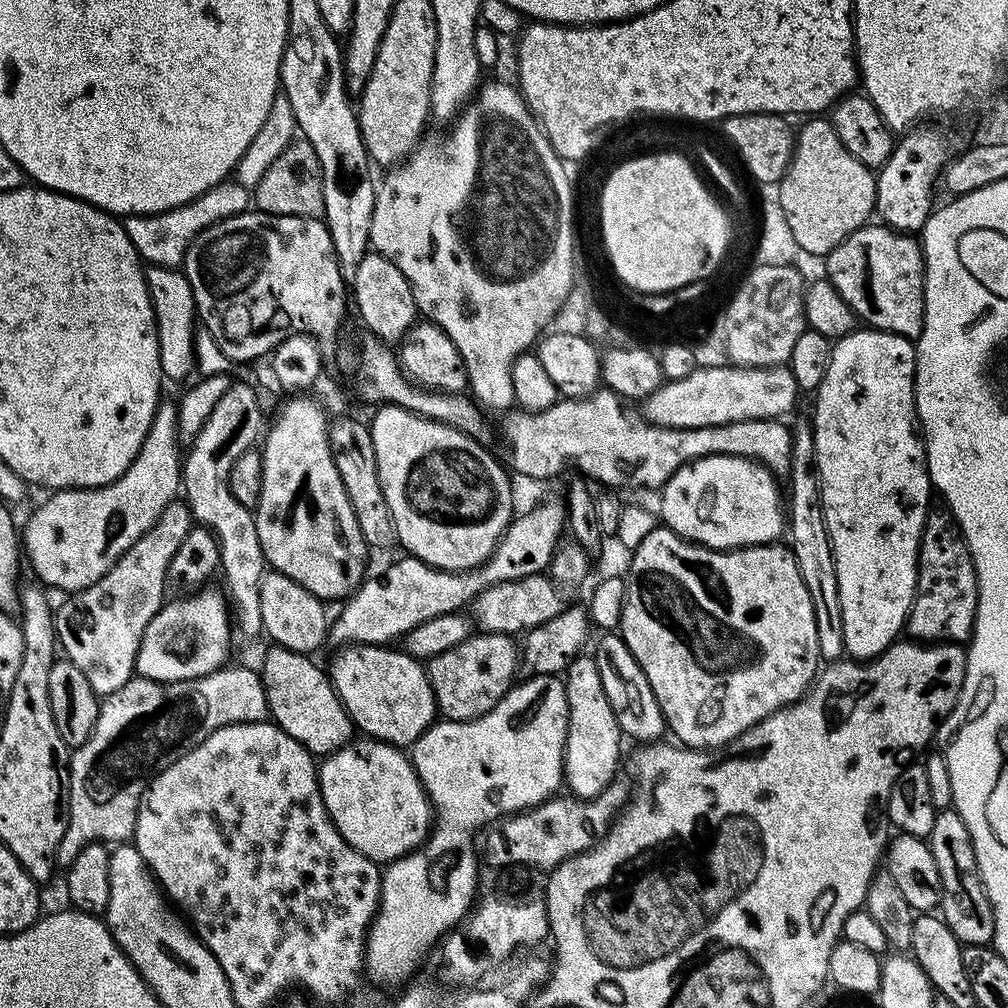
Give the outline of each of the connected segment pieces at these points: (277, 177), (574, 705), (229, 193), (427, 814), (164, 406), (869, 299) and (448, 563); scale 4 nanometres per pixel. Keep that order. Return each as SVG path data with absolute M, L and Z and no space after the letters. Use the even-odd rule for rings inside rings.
M293 139L286 150L274 158L270 170L266 170L262 182L258 182L254 190L254 204L259 211L271 216L323 217L322 162L318 162L318 154L314 154L314 146L310 146L308 140Z
M588 654L577 656L564 676L567 690L568 729L564 747L564 779L567 791L589 800L616 778L620 769L620 740L622 733L617 718L606 699L602 678L598 673L595 657Z
M229 178L210 186L206 194L198 194L190 202L165 212L155 212L149 216L126 216L122 223L130 242L134 242L136 253L145 265L158 268L180 268L184 263L186 250L212 224L222 222L231 216L240 216L250 208L250 190Z
M360 738L319 761L322 802L342 838L358 854L384 866L413 852L428 839L434 809L411 759L383 740Z
M161 402L156 407L156 417L152 420L150 430L146 434L146 442L142 442L142 450L134 458L134 462L112 484L104 484L101 488L70 488L56 490L45 504L40 504L32 512L32 517L22 524L22 552L32 563L41 585L49 584L52 588L61 588L61 593L71 594L83 592L85 588L94 586L108 571L158 522L162 510L177 499L182 488L182 439L179 434L179 414L175 403Z
M869 222L857 232L851 232L833 252L828 253L826 263L826 278L867 327L878 332L893 332L910 341L919 338L924 325L924 254L921 241L915 235L895 232L880 222Z
M380 406L375 412L376 417L370 420L370 431L378 462L378 478L382 482L382 494L386 494L386 506L390 506L394 518L399 547L404 547L405 553L426 562L431 568L441 568L444 572L465 572L485 564L514 519L513 477L509 469L501 461L500 465L475 436L467 436L404 408Z

